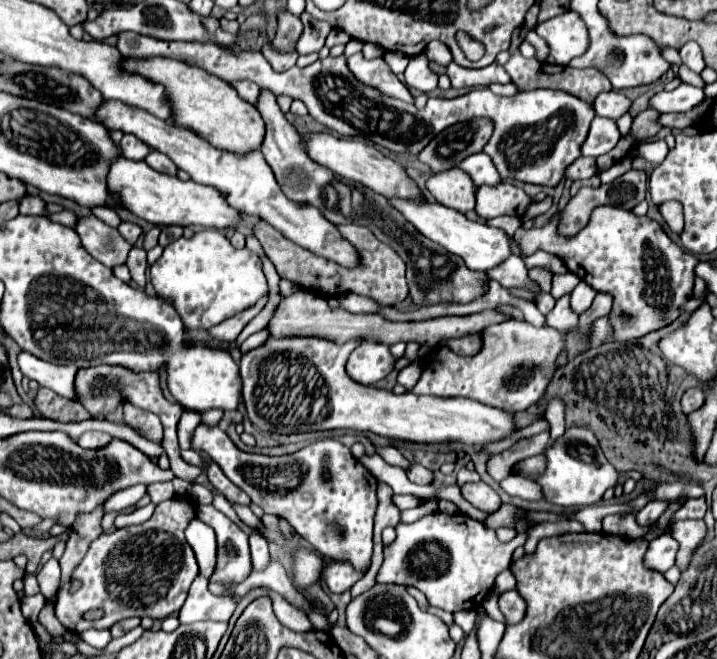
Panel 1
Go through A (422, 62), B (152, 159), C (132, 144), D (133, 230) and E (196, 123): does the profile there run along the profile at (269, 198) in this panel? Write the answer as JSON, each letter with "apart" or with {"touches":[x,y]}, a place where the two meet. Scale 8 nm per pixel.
{"A":"apart","B":{"touches":[166,155]},"C":{"touches":[139,139]},"D":"apart","E":{"touches":[213,144]}}

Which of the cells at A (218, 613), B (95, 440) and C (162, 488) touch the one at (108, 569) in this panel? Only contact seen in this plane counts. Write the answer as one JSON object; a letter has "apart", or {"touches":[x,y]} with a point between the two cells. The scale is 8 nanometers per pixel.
{"A":{"touches":[187,594]},"B":"apart","C":{"touches":[165,500]}}

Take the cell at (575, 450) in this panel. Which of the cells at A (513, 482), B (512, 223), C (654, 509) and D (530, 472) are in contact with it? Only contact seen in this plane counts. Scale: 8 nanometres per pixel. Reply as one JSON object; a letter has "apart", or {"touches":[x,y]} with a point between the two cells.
{"A":{"touches":[541,489]},"B":"apart","C":"apart","D":{"touches":[545,466]}}

